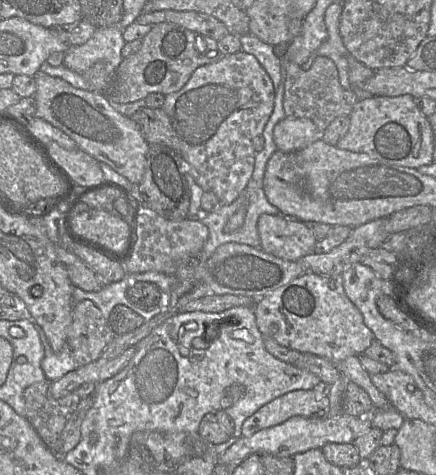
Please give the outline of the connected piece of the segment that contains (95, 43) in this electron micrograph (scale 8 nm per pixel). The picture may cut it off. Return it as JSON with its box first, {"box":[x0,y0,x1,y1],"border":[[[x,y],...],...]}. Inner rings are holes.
{"box":[63,26,126,73],"border":[[[119,26],[97,28],[93,36],[82,45],[70,46],[64,53],[63,65],[83,73],[98,61],[105,61],[114,69],[121,64],[122,49],[126,42]]]}

